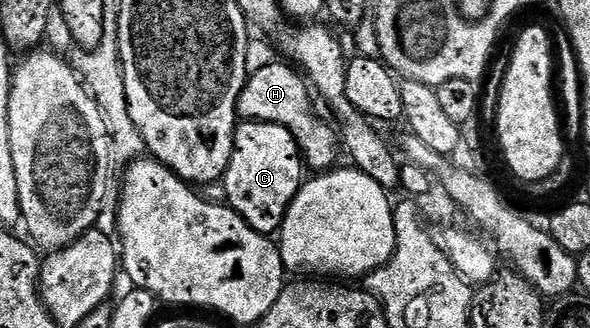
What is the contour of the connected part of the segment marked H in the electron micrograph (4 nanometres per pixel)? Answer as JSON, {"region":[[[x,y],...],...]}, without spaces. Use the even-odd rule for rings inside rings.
{"region":[[[265,61],[259,72],[249,74],[238,96],[237,115],[246,122],[269,122],[286,128],[298,144],[305,167],[312,172],[327,172],[339,163],[336,161],[339,160],[340,154],[342,158],[341,139],[337,131],[336,134],[332,131],[331,121],[323,122],[316,115],[310,100],[312,94],[309,83],[302,77],[301,71],[293,68],[287,61],[284,62]]]}

